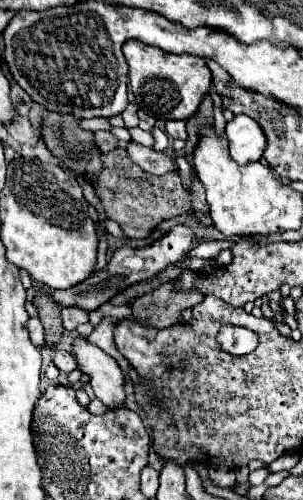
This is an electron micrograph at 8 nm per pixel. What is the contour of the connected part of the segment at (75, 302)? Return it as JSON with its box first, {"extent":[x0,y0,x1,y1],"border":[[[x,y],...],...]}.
{"extent":[51,224,203,312],"border":[[[177,224],[169,234],[165,234],[161,240],[157,240],[153,246],[147,246],[147,248],[129,248],[129,246],[123,246],[121,250],[117,250],[113,254],[113,258],[109,260],[107,268],[93,274],[91,278],[83,280],[81,284],[75,284],[73,288],[67,288],[67,290],[51,290],[51,296],[53,300],[59,304],[59,306],[79,306],[87,312],[91,310],[97,310],[101,304],[109,302],[117,292],[121,292],[123,288],[135,284],[135,282],[141,282],[141,280],[147,280],[151,276],[155,276],[157,272],[161,272],[163,268],[167,268],[169,264],[175,264],[177,260],[181,260],[191,248],[195,248],[197,244],[201,244],[203,240],[195,238],[191,234],[191,230],[187,226],[181,226]]]}

